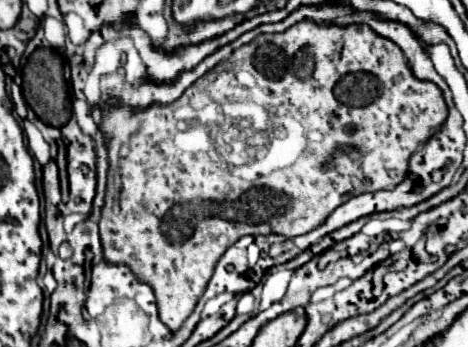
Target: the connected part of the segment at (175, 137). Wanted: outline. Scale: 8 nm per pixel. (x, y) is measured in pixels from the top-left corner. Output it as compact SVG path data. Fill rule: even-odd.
M304 21L304 23L290 27L284 33L258 35L254 41L250 41L248 45L234 51L230 55L230 59L222 61L210 73L200 77L172 105L166 105L166 107L152 105L140 113L132 113L130 109L116 107L116 103L112 103L112 107L104 113L102 129L108 137L108 159L110 159L106 207L104 207L102 219L100 219L100 239L102 239L102 247L104 247L104 257L110 263L128 265L138 275L138 279L146 281L152 287L156 293L156 299L158 299L158 313L160 313L162 323L168 325L172 331L178 331L180 325L184 323L184 319L194 311L202 293L206 291L206 285L214 273L218 259L240 237L268 235L268 233L280 233L284 237L294 237L296 233L304 235L304 233L316 229L338 205L346 203L348 199L352 199L360 193L368 193L368 191L394 189L398 183L404 181L404 177L408 173L410 155L414 151L418 151L422 147L422 143L428 141L432 137L432 133L436 133L440 129L440 125L446 119L446 113L448 113L448 109L446 109L440 89L434 83L416 79L412 75L412 71L408 69L406 57L400 51L400 47L394 45L390 39L380 39L366 25L350 25L346 29L340 29L340 27L324 27L324 25L316 25L312 21ZM184 105L190 105L192 109L200 109L200 117L193 121L174 119L172 113ZM246 159L248 159L248 163L256 163L256 175L252 175L254 165L250 169L248 163L240 163ZM224 205L234 205L234 209L236 209L236 205L244 205L244 209L252 209L252 213L260 213L260 221L232 221L232 217L224 217Z

